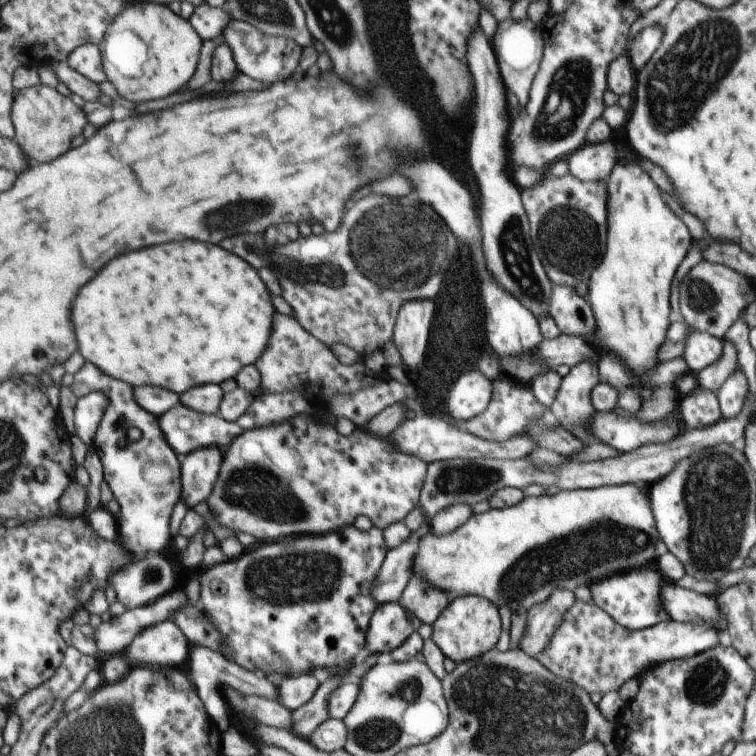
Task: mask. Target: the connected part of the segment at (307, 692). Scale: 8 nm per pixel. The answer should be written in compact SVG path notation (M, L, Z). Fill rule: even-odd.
M312 674L284 677L277 681L278 696L276 696L276 700L284 708L293 711L306 705L318 692L319 686L320 683Z

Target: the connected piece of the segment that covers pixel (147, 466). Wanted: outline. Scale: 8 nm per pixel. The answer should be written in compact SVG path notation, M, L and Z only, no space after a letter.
M90 361L74 376L71 388L79 399L93 392L106 392L110 398L94 449L104 464L104 479L110 482L121 506L119 522L122 542L136 561L146 560L153 554L163 554L174 539L170 530L174 508L178 502L184 502L184 457L180 457L168 442L162 419L140 406L131 383L106 374Z

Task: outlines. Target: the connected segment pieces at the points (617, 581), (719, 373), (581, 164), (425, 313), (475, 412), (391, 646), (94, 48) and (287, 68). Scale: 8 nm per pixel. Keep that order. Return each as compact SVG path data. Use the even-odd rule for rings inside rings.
M642 567L624 572L612 574L612 578L605 578L603 581L596 582L596 586L589 586L592 600L596 606L602 607L618 622L620 626L628 626L628 630L647 629L659 622L672 621L668 610L664 610L662 578L654 568Z
M722 339L722 356L714 364L707 366L704 370L695 374L697 384L708 392L717 393L718 389L732 376L732 373L739 366L736 348L732 342Z
M612 140L582 145L566 158L569 173L584 182L607 180L618 160L618 147Z
M424 298L405 302L400 309L393 338L407 370L418 368L424 362L434 318L434 302Z
M479 369L463 374L452 386L452 392L448 396L452 418L462 423L478 417L491 404L493 394L493 381Z
M381 603L371 618L366 647L370 654L396 650L415 630L414 619L399 603Z
M96 43L82 45L72 53L68 61L74 70L78 70L94 82L110 81L107 67L104 66L103 48Z
M230 18L223 32L223 39L234 52L239 72L250 76L252 80L258 80L258 82L286 80L286 78L292 76L292 72L298 66L300 46L294 40L264 34L263 31L258 30L251 23Z

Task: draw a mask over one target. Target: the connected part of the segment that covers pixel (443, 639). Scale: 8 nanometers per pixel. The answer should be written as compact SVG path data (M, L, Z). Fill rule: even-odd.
M480 595L451 598L448 606L431 626L431 639L434 644L438 646L444 656L461 663L482 657L490 648L494 648L500 638L500 630L502 630L500 612L496 608L496 603L493 603L491 599L482 598Z

